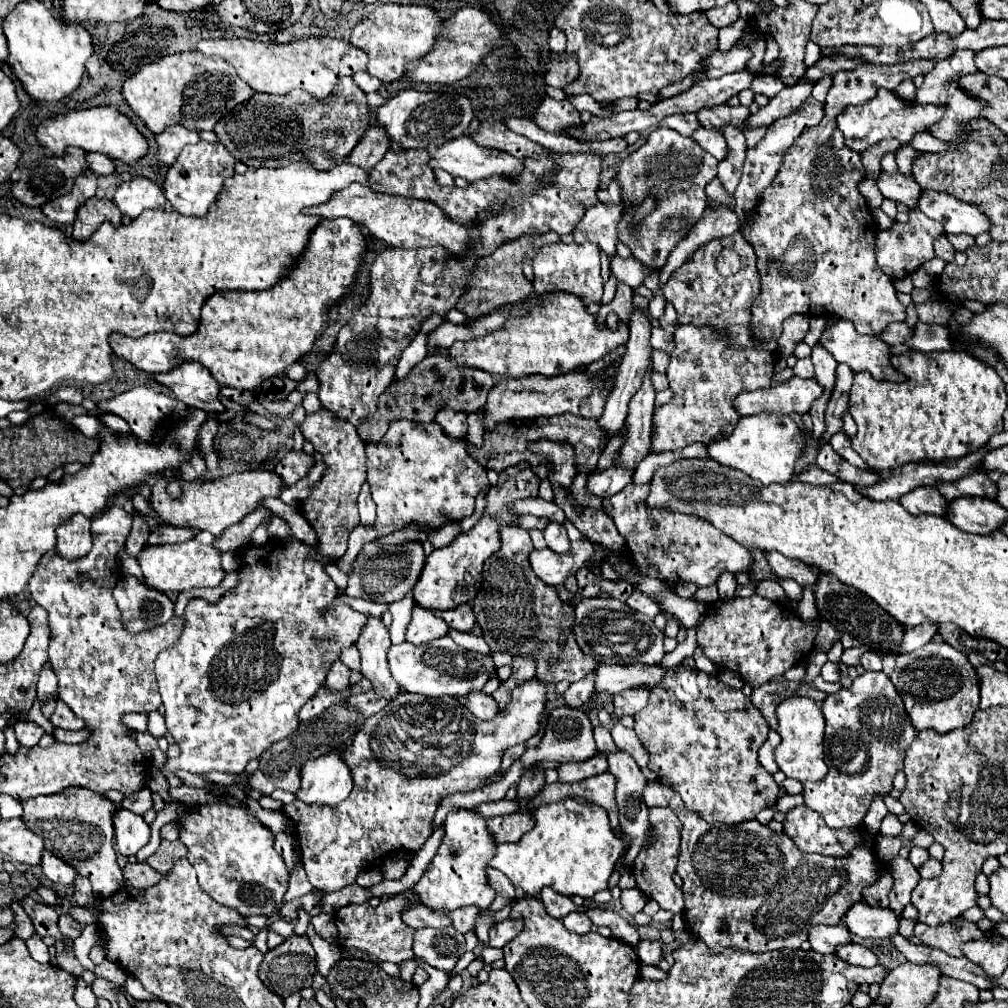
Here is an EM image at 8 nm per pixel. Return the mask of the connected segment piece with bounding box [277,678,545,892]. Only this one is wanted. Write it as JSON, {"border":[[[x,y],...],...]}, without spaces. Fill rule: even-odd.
{"border":[[[537,678],[527,680],[525,684],[517,686],[517,688],[513,690],[513,700],[507,704],[507,708],[505,708],[499,716],[495,716],[493,720],[489,720],[489,722],[477,720],[477,718],[475,718],[457,698],[453,698],[453,696],[439,696],[437,700],[429,700],[429,696],[417,696],[417,694],[409,694],[409,692],[399,692],[399,696],[395,696],[393,700],[389,700],[389,704],[387,704],[381,712],[377,712],[377,714],[373,714],[371,718],[367,718],[367,720],[361,722],[361,728],[357,730],[357,734],[355,734],[355,738],[353,738],[353,744],[345,750],[345,760],[347,760],[347,764],[349,764],[349,768],[351,768],[351,772],[353,772],[353,784],[355,784],[355,786],[353,786],[353,792],[349,794],[347,800],[343,800],[341,804],[337,804],[337,806],[333,806],[333,808],[329,808],[329,806],[319,806],[319,804],[301,804],[301,800],[295,800],[295,802],[283,806],[281,810],[277,810],[277,812],[281,812],[283,816],[287,816],[287,818],[293,822],[293,826],[295,826],[295,836],[297,836],[297,842],[299,842],[299,848],[301,848],[301,862],[303,862],[303,868],[305,868],[307,878],[309,878],[309,882],[313,884],[313,888],[319,888],[319,890],[325,890],[325,892],[341,890],[341,888],[345,888],[345,886],[349,886],[349,884],[355,884],[357,874],[359,874],[363,868],[367,868],[369,864],[377,862],[379,858],[383,858],[383,856],[387,856],[387,854],[391,854],[391,852],[395,852],[395,850],[401,850],[401,848],[403,848],[403,850],[407,848],[409,852],[417,852],[417,850],[427,842],[427,838],[433,834],[431,824],[433,824],[433,814],[435,814],[439,802],[441,802],[445,796],[449,796],[449,794],[457,794],[457,792],[465,794],[465,792],[471,792],[471,790],[475,790],[475,788],[481,788],[481,786],[485,784],[485,780],[487,780],[489,776],[493,776],[493,774],[499,770],[501,758],[503,758],[503,754],[505,754],[507,748],[513,748],[513,746],[517,746],[517,744],[523,744],[525,740],[529,740],[531,736],[537,734],[537,730],[539,730],[539,718],[543,716],[543,712],[545,712],[545,684],[543,684],[541,680],[537,680]]]}

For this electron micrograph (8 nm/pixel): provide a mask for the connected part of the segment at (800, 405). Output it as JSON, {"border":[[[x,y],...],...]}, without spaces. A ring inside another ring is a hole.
{"border":[[[793,376],[769,390],[743,392],[735,400],[735,408],[741,416],[753,416],[761,412],[773,414],[805,414],[811,404],[823,396],[823,388],[817,386],[815,378]]]}

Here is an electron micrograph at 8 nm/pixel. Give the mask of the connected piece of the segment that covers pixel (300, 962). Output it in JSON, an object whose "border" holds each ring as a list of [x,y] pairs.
{"border":[[[293,934],[277,948],[269,950],[261,962],[259,978],[263,984],[283,1000],[293,992],[301,992],[311,986],[315,974],[315,950],[309,936]]]}

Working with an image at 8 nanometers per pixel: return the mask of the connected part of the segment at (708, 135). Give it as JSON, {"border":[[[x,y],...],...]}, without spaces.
{"border":[[[699,128],[699,130],[693,134],[693,140],[695,140],[703,150],[707,150],[711,156],[715,156],[717,160],[725,160],[727,154],[729,154],[729,146],[727,146],[725,138],[721,136],[721,132],[717,132],[717,130]]]}

